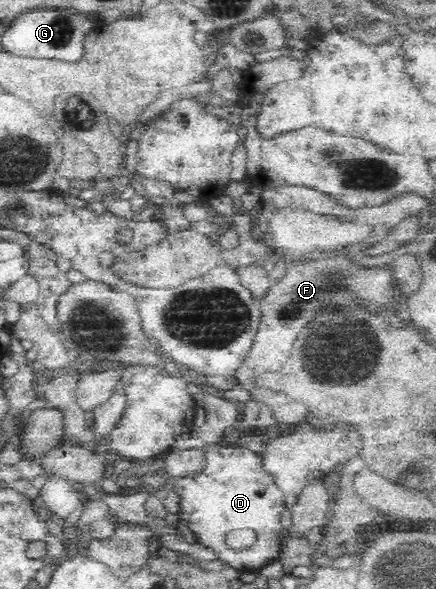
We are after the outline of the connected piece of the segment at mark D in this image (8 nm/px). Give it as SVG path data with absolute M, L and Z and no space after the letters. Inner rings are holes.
M214 443L204 447L205 465L194 474L172 480L169 488L178 493L180 498L180 520L188 523L188 528L196 534L197 541L203 546L214 550L217 558L228 566L244 572L260 570L265 565L270 565L281 555L281 542L279 541L282 525L281 513L285 508L284 496L276 485L270 473L263 469L261 454L257 454L245 447L236 446L236 475L220 475L220 444ZM238 529L251 529L256 532L257 541L242 551L231 549L225 542L231 531Z

